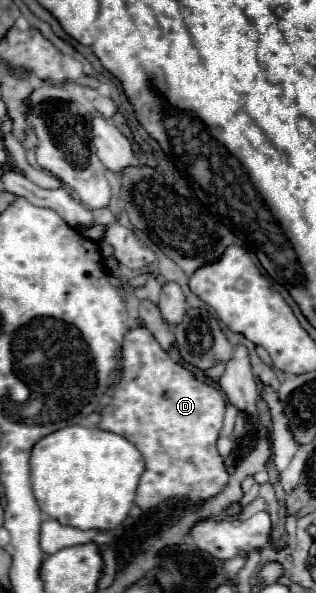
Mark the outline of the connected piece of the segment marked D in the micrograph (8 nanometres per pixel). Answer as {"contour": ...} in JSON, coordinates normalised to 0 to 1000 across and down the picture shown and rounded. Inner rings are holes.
{"contour":[[[437,546],[392,563],[386,577],[386,637],[361,651],[361,668],[342,685],[316,695],[310,722],[335,728],[361,728],[399,742],[411,742],[456,769],[462,793],[443,806],[430,830],[430,853],[462,863],[481,853],[500,853],[519,843],[576,843],[589,857],[633,850],[671,836],[690,836],[722,816],[722,793],[709,786],[709,772],[684,759],[684,742],[703,725],[715,671],[671,648],[633,644],[601,624],[551,610],[532,594],[513,590],[481,560]]]}

